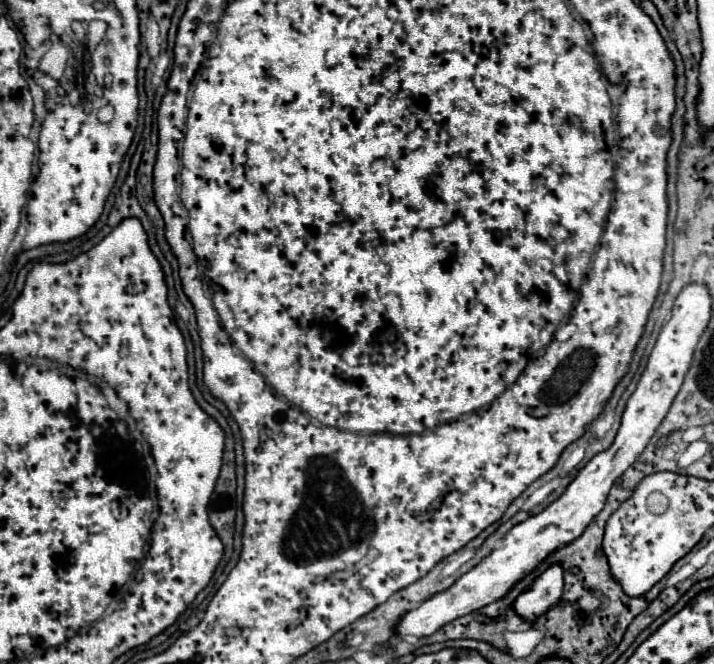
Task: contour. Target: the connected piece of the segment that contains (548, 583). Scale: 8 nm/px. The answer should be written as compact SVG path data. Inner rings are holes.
M551 564L543 574L539 574L513 602L513 610L523 620L537 620L553 604L561 600L563 592L563 568L561 564Z

